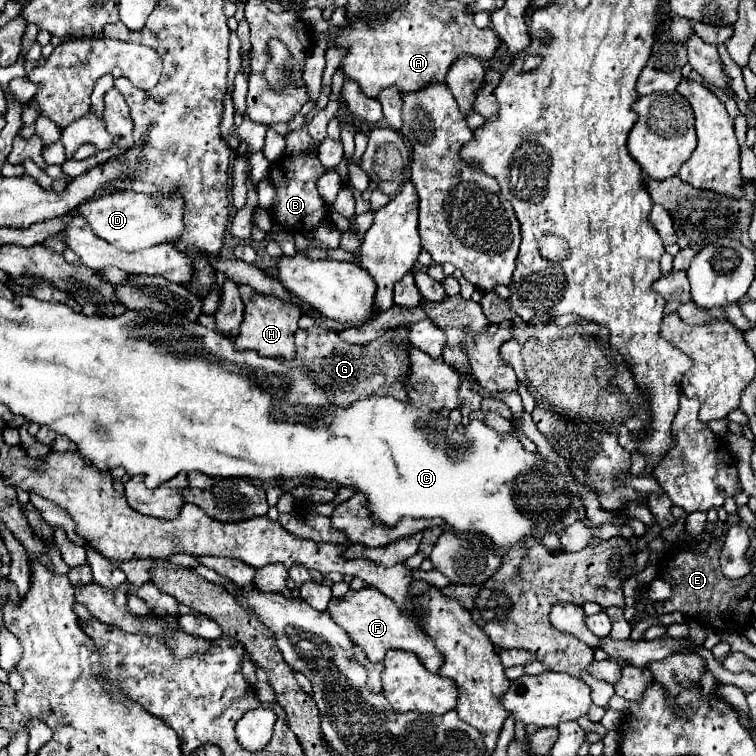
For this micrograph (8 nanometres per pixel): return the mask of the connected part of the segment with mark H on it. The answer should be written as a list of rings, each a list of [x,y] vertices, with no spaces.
[[[239,286],[241,298],[245,302],[245,318],[241,322],[241,334],[235,340],[237,350],[255,350],[261,356],[269,358],[295,358],[295,332],[297,332],[297,320],[301,316],[301,306],[295,302],[283,302],[273,294],[259,294],[251,290],[249,286]]]

